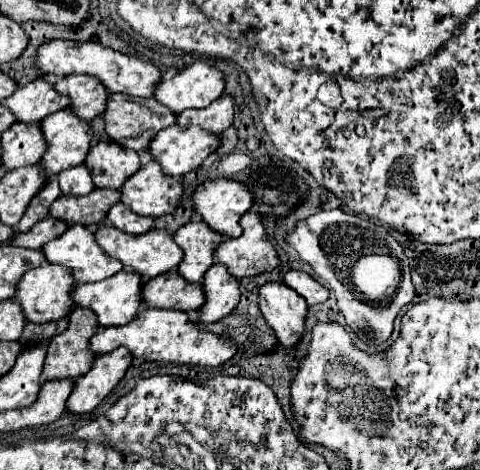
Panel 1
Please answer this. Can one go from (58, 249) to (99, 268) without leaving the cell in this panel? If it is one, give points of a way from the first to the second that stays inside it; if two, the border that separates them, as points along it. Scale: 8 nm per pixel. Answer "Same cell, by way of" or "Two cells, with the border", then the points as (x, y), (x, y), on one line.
Same cell, by way of (79, 256)

